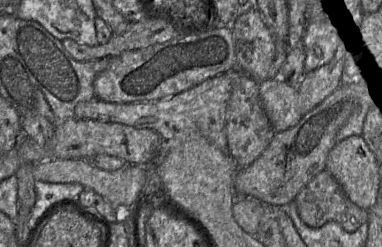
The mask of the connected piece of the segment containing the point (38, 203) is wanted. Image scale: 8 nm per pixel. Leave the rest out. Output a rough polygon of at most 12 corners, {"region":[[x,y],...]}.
{"region":[[34,181],[35,204],[29,215],[34,223],[52,203],[78,198],[79,183]]}

